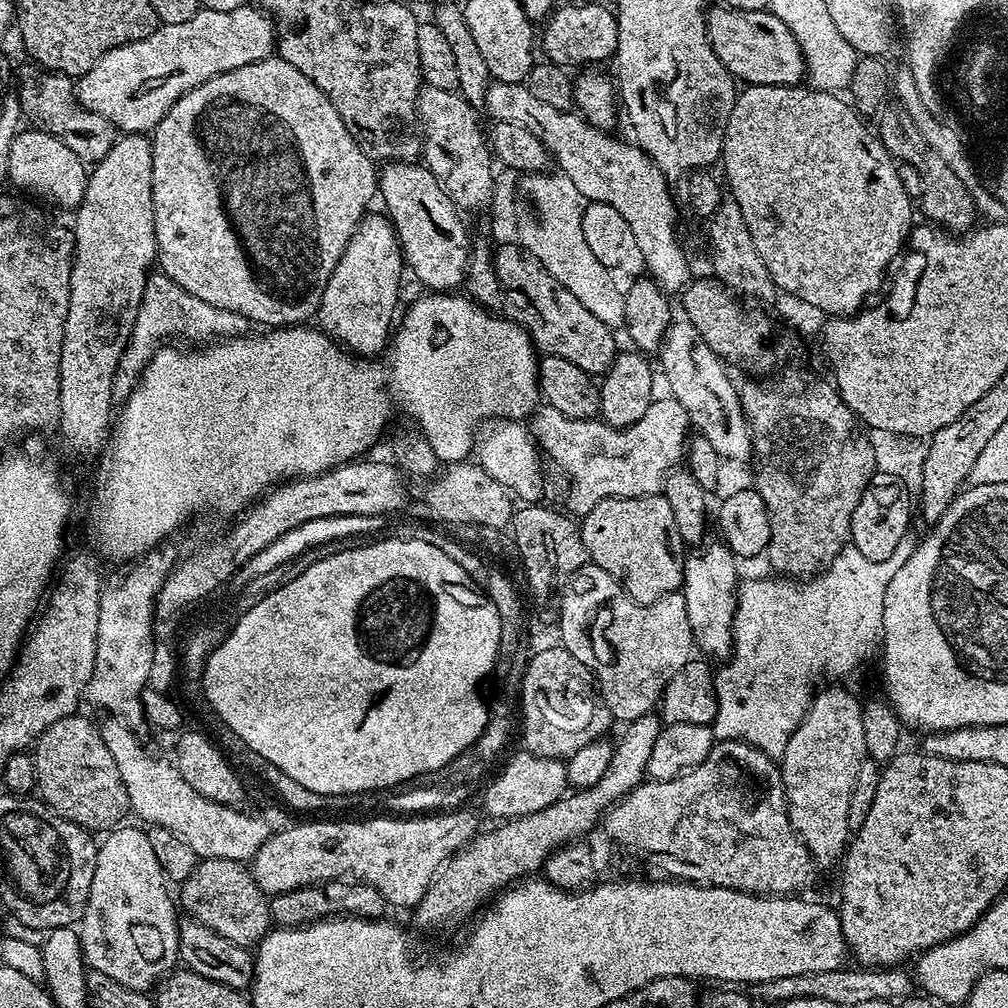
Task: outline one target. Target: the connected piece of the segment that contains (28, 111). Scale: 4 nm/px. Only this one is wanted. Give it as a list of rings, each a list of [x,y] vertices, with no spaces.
[[[27,63],[21,68],[19,65],[18,87],[14,92],[20,100],[23,119],[32,123],[29,125],[35,131],[57,136],[86,166],[94,166],[102,158],[106,158],[106,154],[110,154],[110,150],[116,145],[118,129],[106,118],[77,105],[73,77],[61,76],[59,72],[49,72],[35,63]]]

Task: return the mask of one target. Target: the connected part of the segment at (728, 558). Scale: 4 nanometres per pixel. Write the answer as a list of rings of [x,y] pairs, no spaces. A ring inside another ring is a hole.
[[[717,542],[709,543],[687,557],[684,562],[684,582],[682,591],[686,598],[686,614],[690,614],[690,630],[692,643],[700,648],[705,657],[732,655],[732,623],[736,613],[736,593],[738,579],[736,580],[737,557],[733,556],[727,544]]]

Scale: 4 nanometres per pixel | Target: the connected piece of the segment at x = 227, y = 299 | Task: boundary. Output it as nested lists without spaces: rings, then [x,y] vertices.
[[[273,54],[264,60],[238,66],[229,72],[219,72],[214,78],[202,82],[170,106],[170,110],[150,133],[152,142],[152,193],[154,194],[154,234],[158,264],[163,275],[168,276],[182,290],[194,294],[202,302],[244,317],[245,321],[268,324],[269,329],[300,326],[311,321],[322,302],[322,290],[332,277],[334,266],[342,258],[354,230],[369,211],[372,196],[378,192],[378,168],[354,142],[346,122],[334,110],[330,98],[290,62]]]

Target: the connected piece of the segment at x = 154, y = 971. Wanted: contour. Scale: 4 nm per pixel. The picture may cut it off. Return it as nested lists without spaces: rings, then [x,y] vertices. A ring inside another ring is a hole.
[[[127,824],[111,829],[99,843],[96,851],[94,879],[90,884],[90,896],[78,928],[80,947],[87,965],[95,972],[106,974],[127,989],[149,991],[173,971],[179,961],[177,930],[180,925],[176,918],[178,908],[170,896],[168,880],[156,860],[145,829]]]

